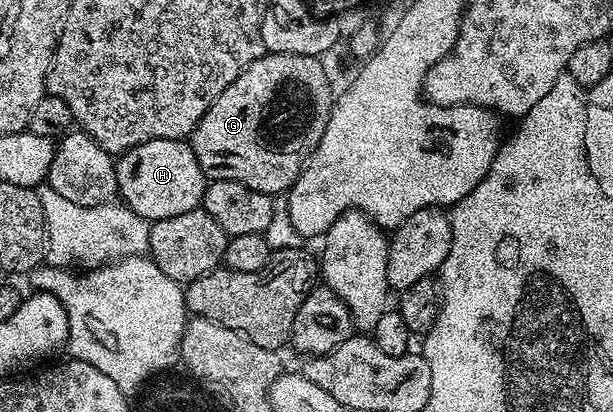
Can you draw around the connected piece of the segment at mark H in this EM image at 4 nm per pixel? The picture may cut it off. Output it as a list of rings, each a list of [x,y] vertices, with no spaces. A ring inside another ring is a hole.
[[[146,140],[146,144],[119,155],[115,163],[116,189],[123,205],[149,223],[166,220],[166,216],[182,216],[182,212],[195,210],[204,201],[206,179],[187,141]]]

